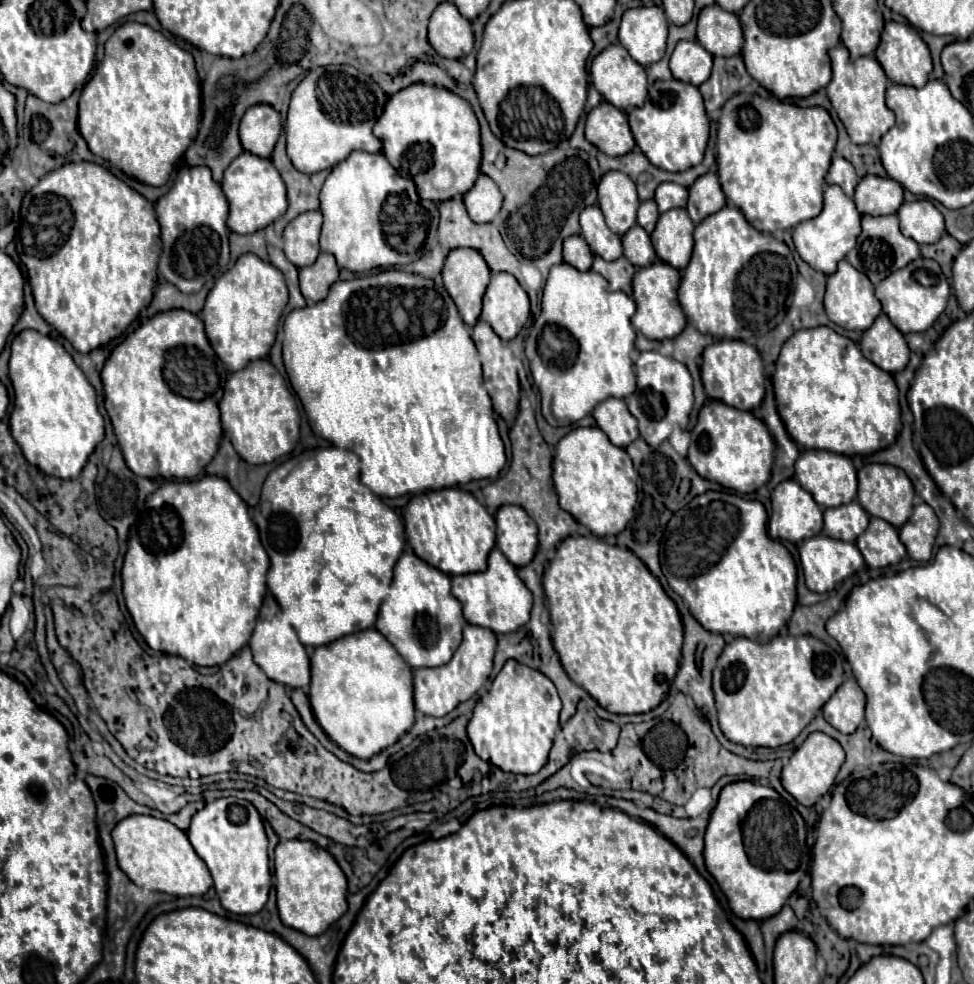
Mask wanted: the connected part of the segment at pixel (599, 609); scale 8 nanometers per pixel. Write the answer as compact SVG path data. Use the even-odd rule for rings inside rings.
M567 536L557 546L555 558L549 562L549 568L545 570L543 590L545 590L547 604L549 604L549 614L551 614L553 646L557 650L559 658L561 658L561 664L563 664L565 672L569 674L569 678L575 684L585 688L599 702L601 708L605 708L605 710L609 710L613 714L643 714L643 712L649 712L649 710L653 710L655 706L661 704L661 700L665 698L669 686L673 684L673 678L675 678L675 672L677 672L677 666L679 666L681 646L683 646L683 624L681 624L679 610L677 610L675 602L667 596L667 592L663 590L659 580L649 572L649 568L633 552L629 552L629 548L611 546L611 544L603 542L603 540L597 540L595 536Z

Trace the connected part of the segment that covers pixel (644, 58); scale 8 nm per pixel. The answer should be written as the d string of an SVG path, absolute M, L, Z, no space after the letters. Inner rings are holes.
M639 6L625 10L619 26L619 44L641 66L649 66L665 56L669 20L659 6Z

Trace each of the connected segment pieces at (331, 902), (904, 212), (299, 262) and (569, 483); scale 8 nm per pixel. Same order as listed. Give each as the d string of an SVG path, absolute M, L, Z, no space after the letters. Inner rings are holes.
M287 840L275 848L275 890L281 922L289 928L317 936L347 912L347 880L339 864L311 840Z
M929 200L905 202L897 216L901 220L901 232L919 244L935 244L945 232L943 216Z
M319 210L303 212L291 220L283 230L283 252L291 264L297 268L309 266L319 256L319 232L323 216Z
M597 426L573 428L555 446L553 482L559 504L577 522L587 526L595 536L603 538L619 534L635 514L637 472L629 454L609 442Z

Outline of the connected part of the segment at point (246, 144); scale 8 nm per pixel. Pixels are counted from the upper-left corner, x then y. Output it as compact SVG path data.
M255 104L241 118L241 144L247 152L269 158L281 132L281 116L269 104Z

